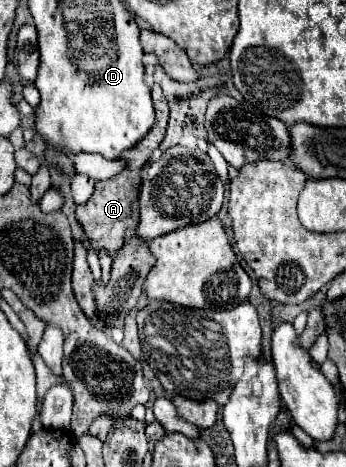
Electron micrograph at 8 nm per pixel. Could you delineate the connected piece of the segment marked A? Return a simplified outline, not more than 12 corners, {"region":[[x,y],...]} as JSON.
{"region":[[152,85],[156,123],[98,181],[76,219],[96,251],[116,255],[138,227],[140,171],[162,143],[168,103]]}

